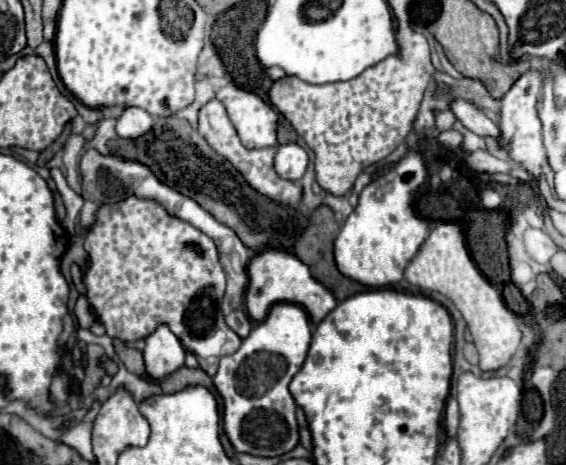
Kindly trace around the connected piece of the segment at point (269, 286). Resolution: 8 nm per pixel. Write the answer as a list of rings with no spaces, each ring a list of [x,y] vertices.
[[[268,249],[262,251],[258,255],[254,255],[250,259],[250,267],[248,267],[248,275],[250,275],[250,283],[246,287],[246,309],[248,315],[254,321],[262,321],[266,317],[266,311],[280,301],[288,301],[288,303],[296,303],[302,305],[310,319],[314,323],[320,323],[334,307],[336,307],[336,299],[334,295],[312,277],[310,267],[304,265],[294,253],[290,251],[280,251],[280,249]]]

